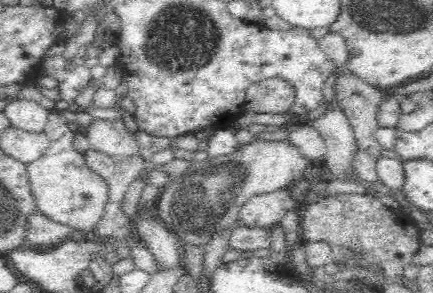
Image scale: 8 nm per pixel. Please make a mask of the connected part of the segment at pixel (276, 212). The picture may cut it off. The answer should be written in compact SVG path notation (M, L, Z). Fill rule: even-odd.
M288 186L253 193L242 203L238 217L245 225L257 225L269 231L287 211L299 206L300 201L294 199Z

